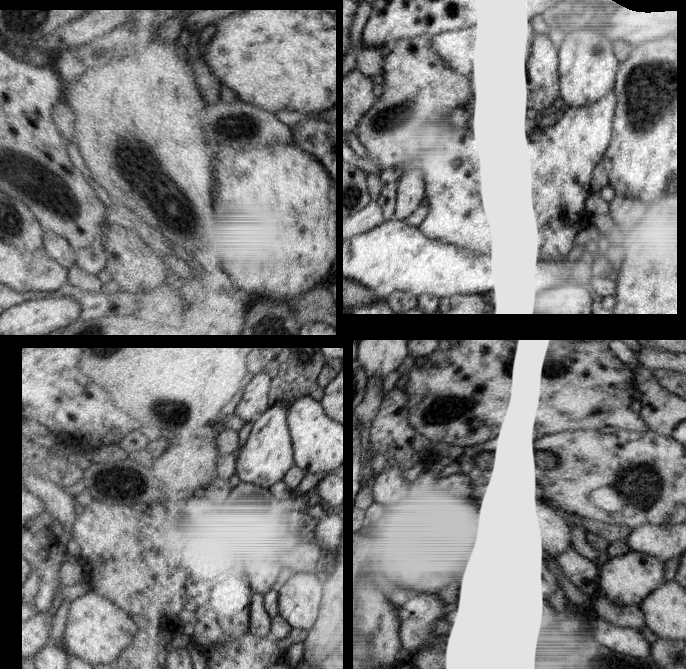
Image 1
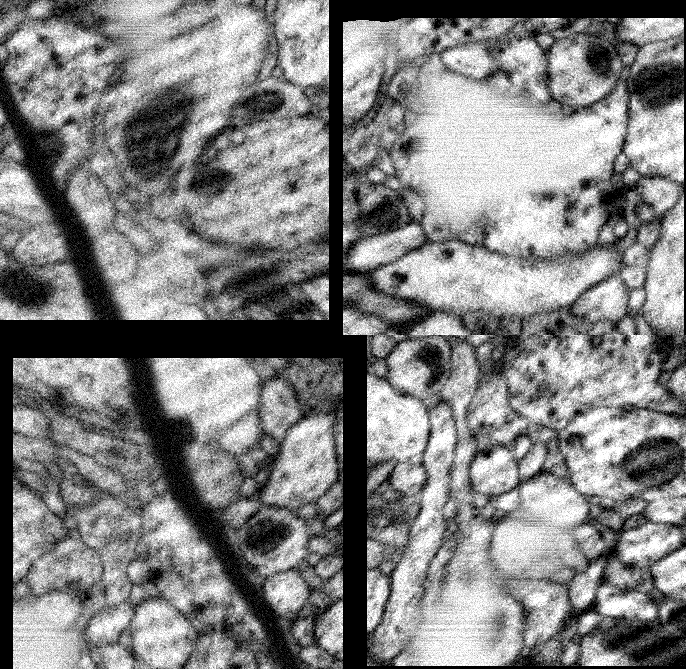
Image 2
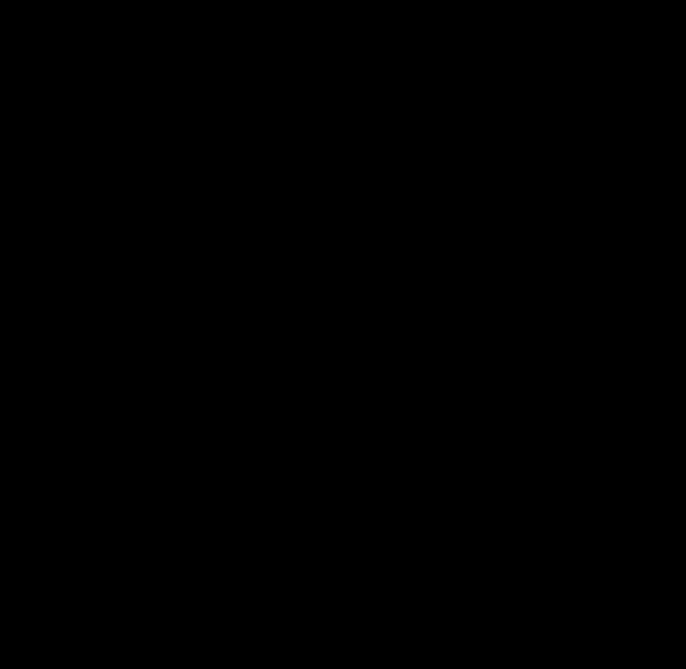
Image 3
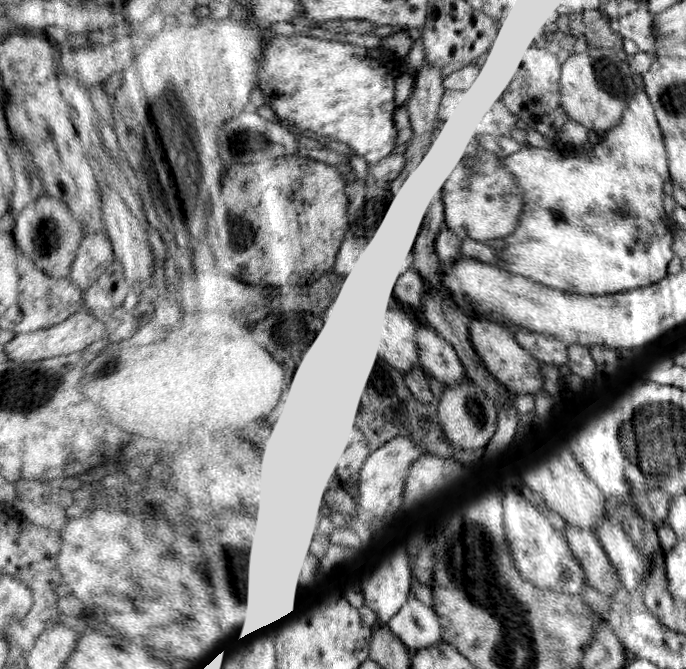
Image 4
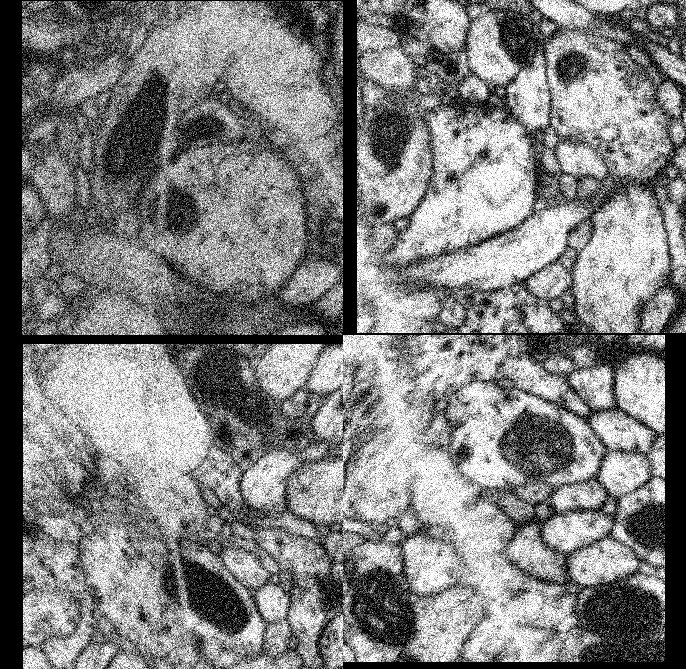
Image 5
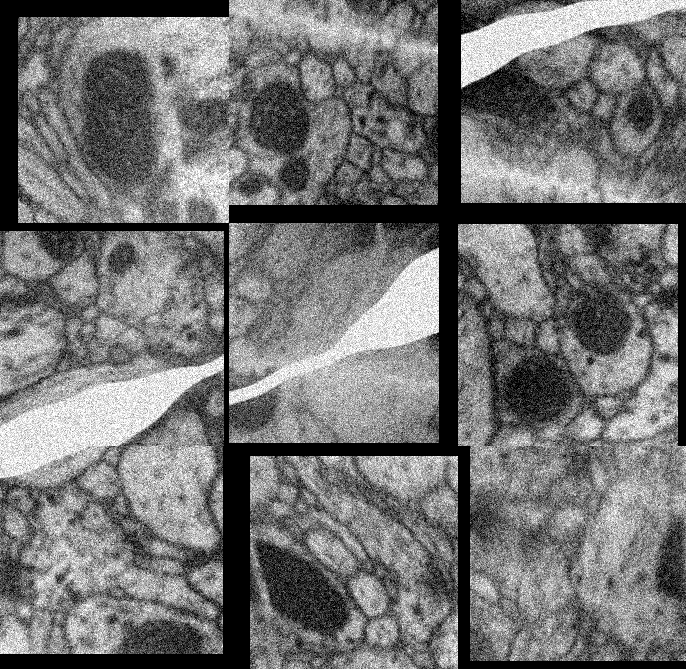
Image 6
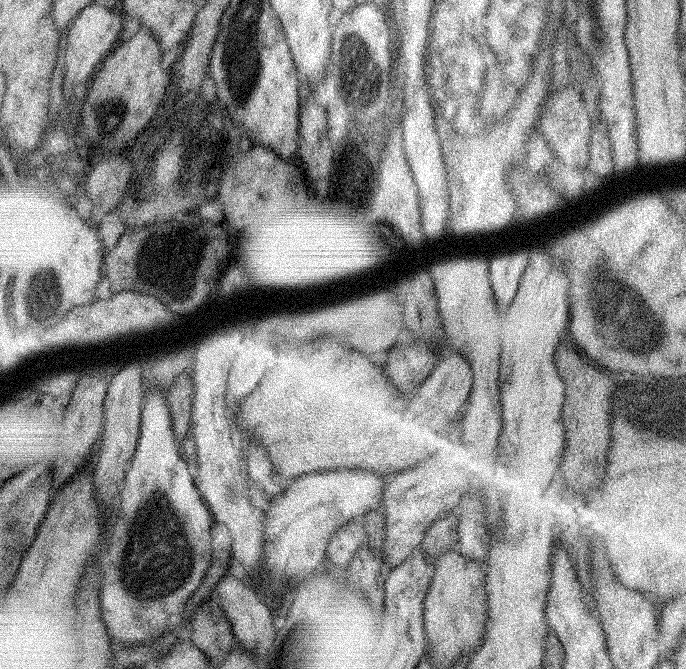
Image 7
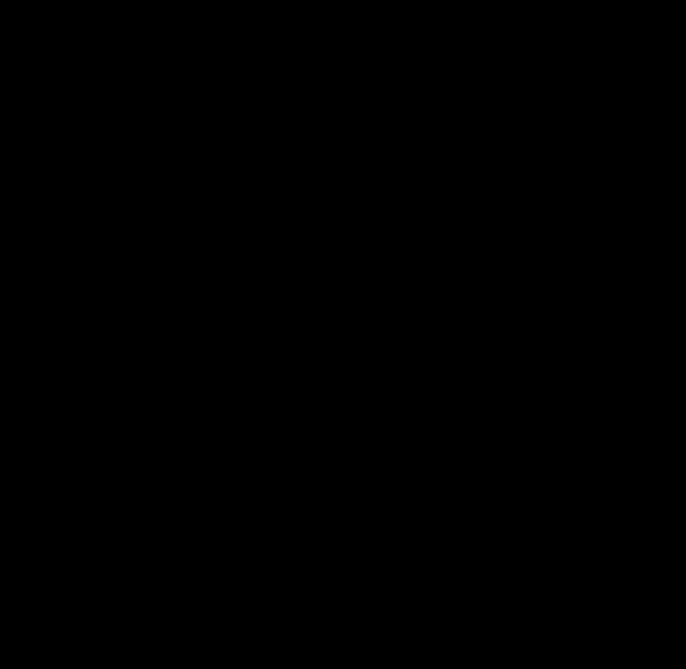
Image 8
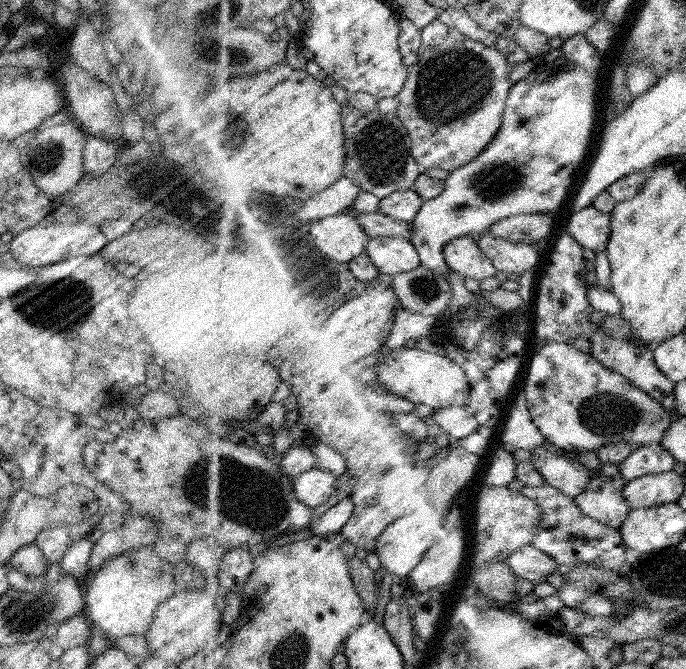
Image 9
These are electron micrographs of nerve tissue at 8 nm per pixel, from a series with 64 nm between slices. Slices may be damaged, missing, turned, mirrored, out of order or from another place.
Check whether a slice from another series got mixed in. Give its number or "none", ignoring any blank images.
7

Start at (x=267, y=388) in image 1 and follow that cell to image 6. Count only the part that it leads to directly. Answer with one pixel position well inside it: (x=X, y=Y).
(x=423, y=600)

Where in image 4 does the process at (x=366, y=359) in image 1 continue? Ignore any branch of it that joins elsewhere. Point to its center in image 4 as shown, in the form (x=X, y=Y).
(x=511, y=362)

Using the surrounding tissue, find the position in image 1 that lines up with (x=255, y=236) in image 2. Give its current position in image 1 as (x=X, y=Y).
(x=279, y=281)

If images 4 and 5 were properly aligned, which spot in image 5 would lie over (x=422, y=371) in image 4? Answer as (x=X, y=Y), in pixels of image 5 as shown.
(x=305, y=392)

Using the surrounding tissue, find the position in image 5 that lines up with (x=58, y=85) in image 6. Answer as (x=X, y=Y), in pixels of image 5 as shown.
(x=115, y=93)

